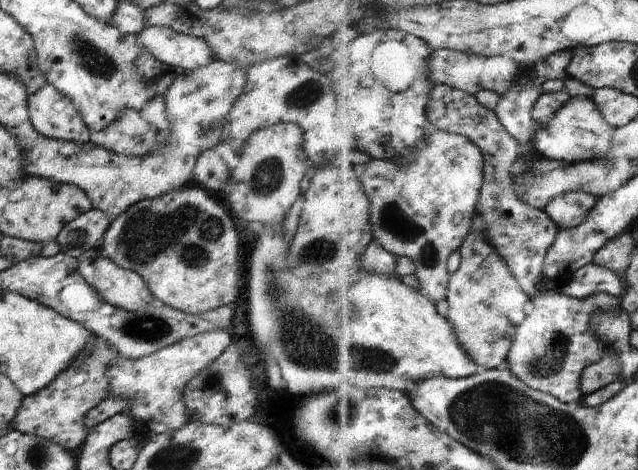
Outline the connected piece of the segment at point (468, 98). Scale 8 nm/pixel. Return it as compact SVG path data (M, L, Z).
M447 84L436 85L433 89L429 118L437 129L472 138L484 151L488 165L485 166L485 184L477 206L476 230L483 232L509 262L513 274L520 279L521 286L531 300L539 297L545 282L545 261L549 250L560 236L560 227L547 210L541 210L523 202L516 194L514 172L521 160L521 143L501 122L496 111L485 106L478 95L453 88Z

